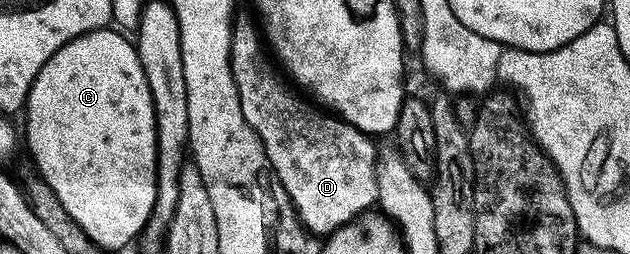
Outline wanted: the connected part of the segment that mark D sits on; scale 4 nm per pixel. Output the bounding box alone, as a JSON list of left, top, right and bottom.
[231,22,379,237]

